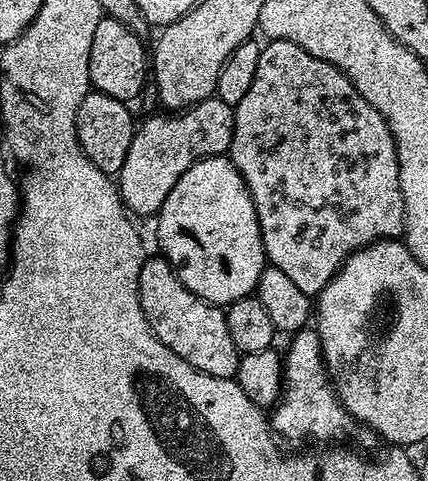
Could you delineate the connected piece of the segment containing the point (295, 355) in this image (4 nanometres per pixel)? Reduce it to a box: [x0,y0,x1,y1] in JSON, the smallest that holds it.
[272,329,352,445]

